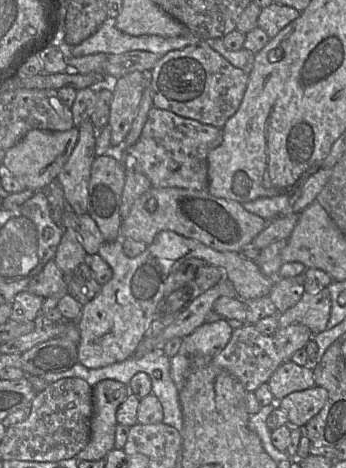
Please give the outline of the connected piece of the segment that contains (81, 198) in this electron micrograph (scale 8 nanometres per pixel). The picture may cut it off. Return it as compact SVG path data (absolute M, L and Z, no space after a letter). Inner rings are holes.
M89 120L78 126L79 137L68 161L58 175L65 199L77 215L88 213L89 181L96 158L97 130Z

